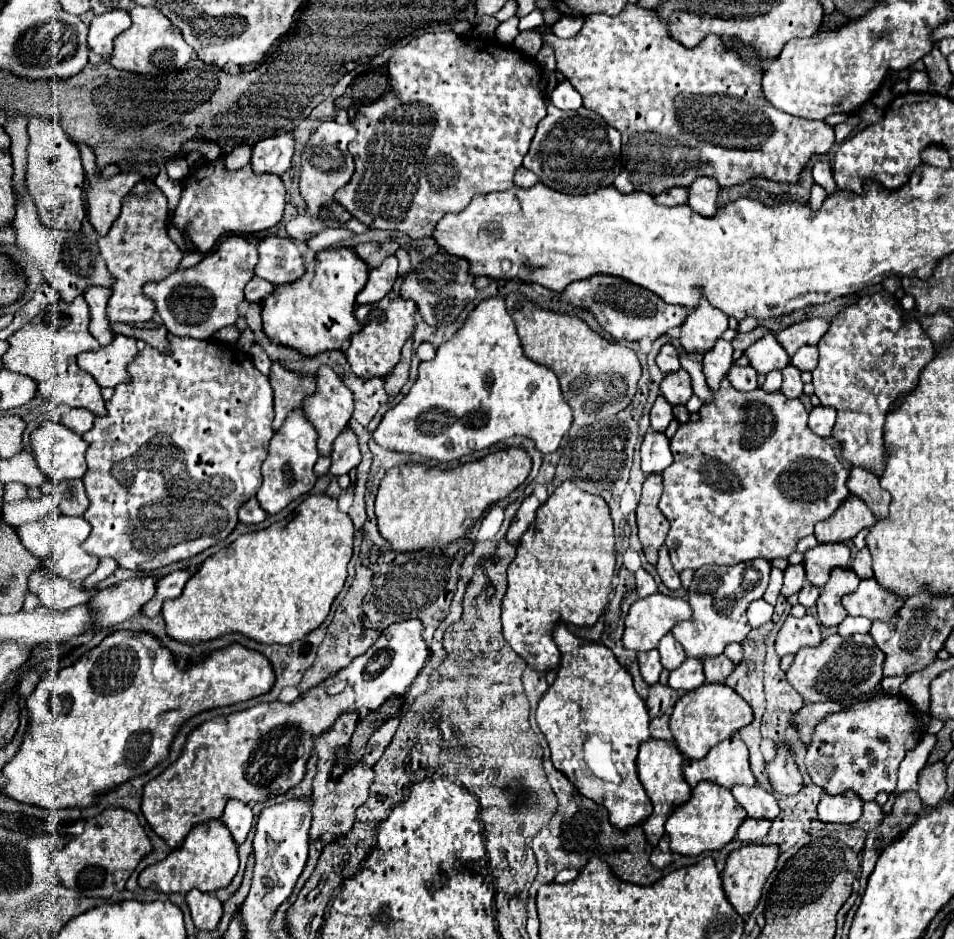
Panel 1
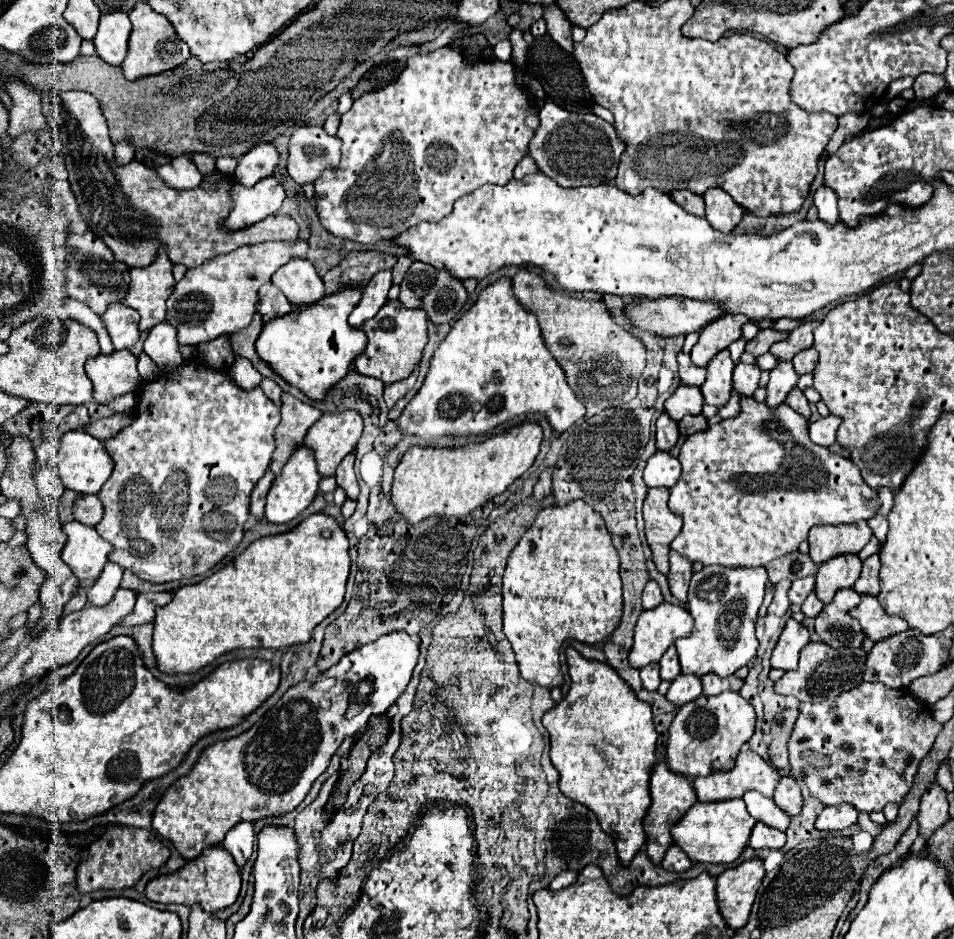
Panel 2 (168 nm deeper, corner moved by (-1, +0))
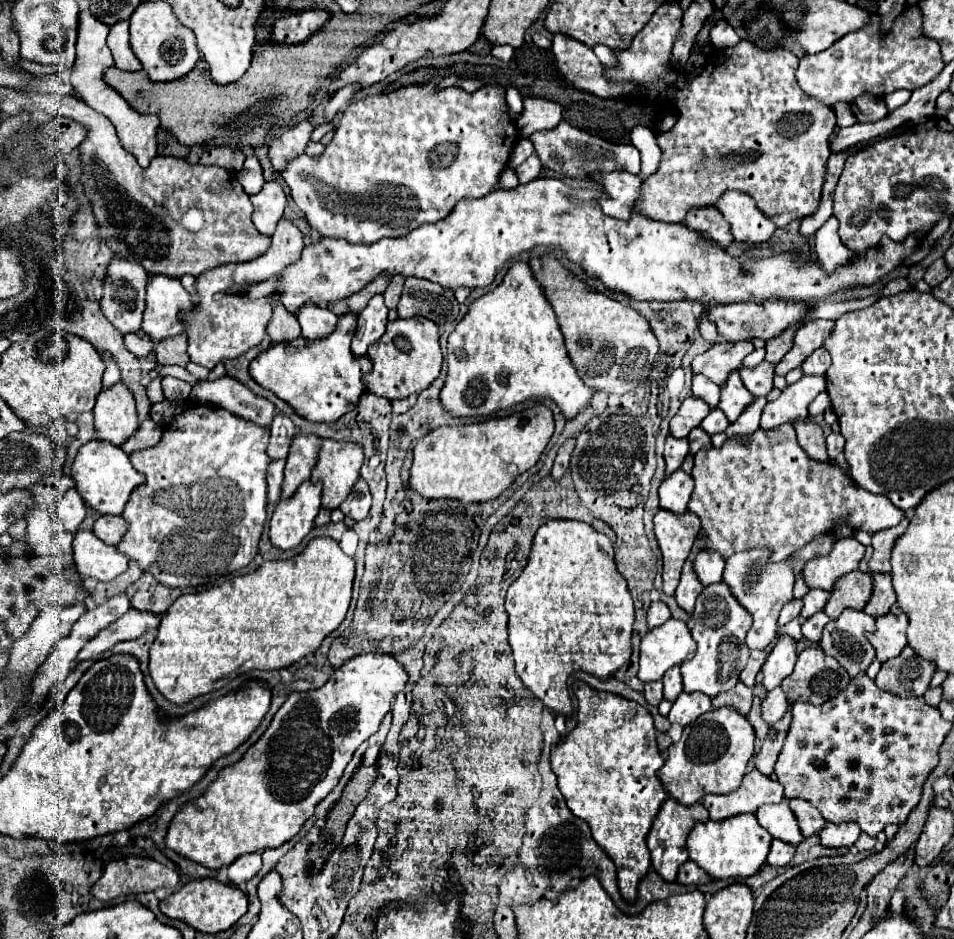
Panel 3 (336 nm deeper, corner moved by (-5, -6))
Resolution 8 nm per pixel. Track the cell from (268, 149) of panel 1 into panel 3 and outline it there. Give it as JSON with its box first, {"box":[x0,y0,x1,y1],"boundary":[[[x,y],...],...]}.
{"box":[236,154,264,194],"boundary":[[[248,154],[246,156],[246,162],[244,162],[244,168],[236,174],[238,182],[244,186],[244,190],[248,194],[256,194],[262,186],[264,186],[264,176],[262,176],[262,166],[258,162],[258,158],[254,154]]]}

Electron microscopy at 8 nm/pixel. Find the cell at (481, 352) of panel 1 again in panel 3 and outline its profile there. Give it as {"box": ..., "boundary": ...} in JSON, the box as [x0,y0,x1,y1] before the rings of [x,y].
{"box":[440,262,592,420],"boundary":[[[516,262],[498,288],[474,300],[468,314],[458,322],[454,332],[448,336],[448,378],[440,390],[440,406],[452,418],[486,418],[496,414],[500,408],[512,408],[530,398],[550,398],[558,404],[566,420],[578,416],[590,402],[592,392],[582,384],[576,368],[572,366],[562,332],[556,324],[556,316],[548,300],[544,300],[542,288],[532,276],[528,264]]]}

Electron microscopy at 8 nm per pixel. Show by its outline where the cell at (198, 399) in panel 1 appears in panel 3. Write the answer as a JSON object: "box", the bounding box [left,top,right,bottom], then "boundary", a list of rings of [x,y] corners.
{"box":[116,402,272,588],"boundary":[[[200,402],[186,404],[186,408],[176,418],[172,418],[172,422],[168,426],[164,426],[162,438],[156,446],[136,450],[128,456],[132,466],[140,474],[144,474],[146,482],[144,482],[144,486],[138,486],[132,492],[132,498],[126,502],[126,506],[122,510],[122,518],[128,522],[128,530],[126,530],[124,538],[120,540],[120,544],[116,546],[116,550],[120,554],[124,554],[128,560],[140,564],[144,572],[152,574],[160,584],[164,584],[168,588],[194,588],[200,584],[208,584],[216,576],[224,576],[224,574],[230,574],[234,570],[248,566],[258,552],[258,542],[260,542],[264,520],[266,520],[266,472],[268,472],[268,466],[272,462],[270,456],[266,454],[268,442],[270,442],[270,432],[252,420],[244,420],[244,418],[234,416],[232,412],[224,410],[224,408],[210,406],[210,404],[200,404]]]}

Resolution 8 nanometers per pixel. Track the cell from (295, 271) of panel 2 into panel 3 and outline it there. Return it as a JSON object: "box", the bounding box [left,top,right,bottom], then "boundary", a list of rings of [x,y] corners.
{"box":[296,302,338,340],"boundary":[[[308,302],[308,306],[300,306],[296,318],[302,326],[302,336],[312,340],[328,336],[338,320],[332,310],[328,310],[326,306],[312,306],[312,302]]]}

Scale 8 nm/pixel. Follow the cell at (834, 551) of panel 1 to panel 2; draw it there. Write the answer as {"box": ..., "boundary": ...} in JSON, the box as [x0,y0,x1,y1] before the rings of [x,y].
{"box":[816,554,862,604],"boundary":[[[856,554],[852,556],[836,556],[836,560],[828,560],[822,564],[816,574],[816,596],[828,604],[832,602],[834,594],[842,588],[852,588],[854,582],[860,578],[862,562]]]}

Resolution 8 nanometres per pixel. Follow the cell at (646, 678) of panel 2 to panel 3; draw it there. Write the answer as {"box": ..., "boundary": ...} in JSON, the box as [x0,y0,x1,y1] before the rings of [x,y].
{"box":[644,680,662,706],"boundary":[[[656,680],[656,682],[644,684],[644,698],[648,700],[648,704],[658,706],[660,700],[662,700],[662,682]]]}

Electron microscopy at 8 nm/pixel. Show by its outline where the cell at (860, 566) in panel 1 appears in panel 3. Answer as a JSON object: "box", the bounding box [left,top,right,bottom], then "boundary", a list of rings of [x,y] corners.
{"box":[864,574,896,616],"boundary":[[[876,574],[876,576],[872,576],[872,580],[874,580],[872,598],[868,600],[868,606],[864,606],[864,612],[872,614],[872,616],[882,616],[896,602],[896,594],[892,590],[890,574]]]}

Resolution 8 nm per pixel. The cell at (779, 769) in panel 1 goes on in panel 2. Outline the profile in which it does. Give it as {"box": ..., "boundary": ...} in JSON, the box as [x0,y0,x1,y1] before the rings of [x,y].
{"box":[774,778,802,816],"boundary":[[[782,778],[780,784],[776,786],[774,802],[784,812],[788,812],[790,816],[800,814],[800,810],[802,810],[802,790],[800,790],[800,784],[796,780],[792,780],[792,778]]]}

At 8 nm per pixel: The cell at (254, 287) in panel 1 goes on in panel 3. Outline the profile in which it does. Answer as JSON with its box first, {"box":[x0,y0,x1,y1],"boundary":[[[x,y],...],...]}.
{"box":[268,302,300,342],"boundary":[[[278,302],[274,304],[274,316],[268,324],[268,334],[272,342],[290,342],[300,336],[300,326],[296,316],[288,314],[288,310],[284,310],[284,306],[280,306]]]}

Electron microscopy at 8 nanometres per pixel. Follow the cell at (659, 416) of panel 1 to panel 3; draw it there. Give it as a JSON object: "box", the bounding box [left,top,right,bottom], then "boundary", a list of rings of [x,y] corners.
{"box":[664,436,688,474],"boundary":[[[666,436],[664,442],[664,460],[666,460],[666,472],[672,474],[680,468],[684,456],[688,454],[688,438],[672,438]]]}

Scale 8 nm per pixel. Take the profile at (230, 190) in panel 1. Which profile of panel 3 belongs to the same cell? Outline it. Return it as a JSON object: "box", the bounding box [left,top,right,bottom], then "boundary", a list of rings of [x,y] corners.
{"box":[252,182,286,234],"boundary":[[[266,182],[264,188],[254,194],[254,212],[252,222],[258,232],[272,234],[276,230],[276,222],[284,214],[286,194],[278,182]]]}

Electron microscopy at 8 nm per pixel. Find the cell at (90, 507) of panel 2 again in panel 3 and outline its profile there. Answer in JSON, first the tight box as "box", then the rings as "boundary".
{"box":[92,516,126,546],"boundary":[[[100,516],[98,520],[94,520],[92,532],[102,538],[106,544],[116,546],[120,542],[120,538],[126,532],[126,522],[120,516]]]}

